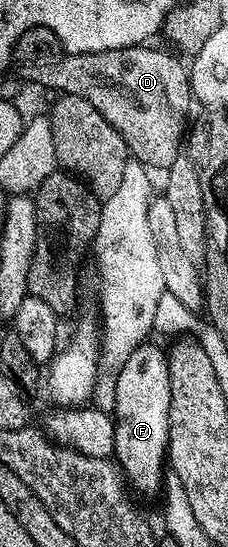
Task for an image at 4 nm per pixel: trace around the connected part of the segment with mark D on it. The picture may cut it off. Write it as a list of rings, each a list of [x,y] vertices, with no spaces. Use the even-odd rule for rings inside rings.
[[[143,44],[75,55],[86,58],[86,92],[80,98],[92,104],[106,122],[120,132],[135,161],[147,169],[162,172],[181,155],[192,95],[187,65],[182,64],[175,53],[150,47]]]

